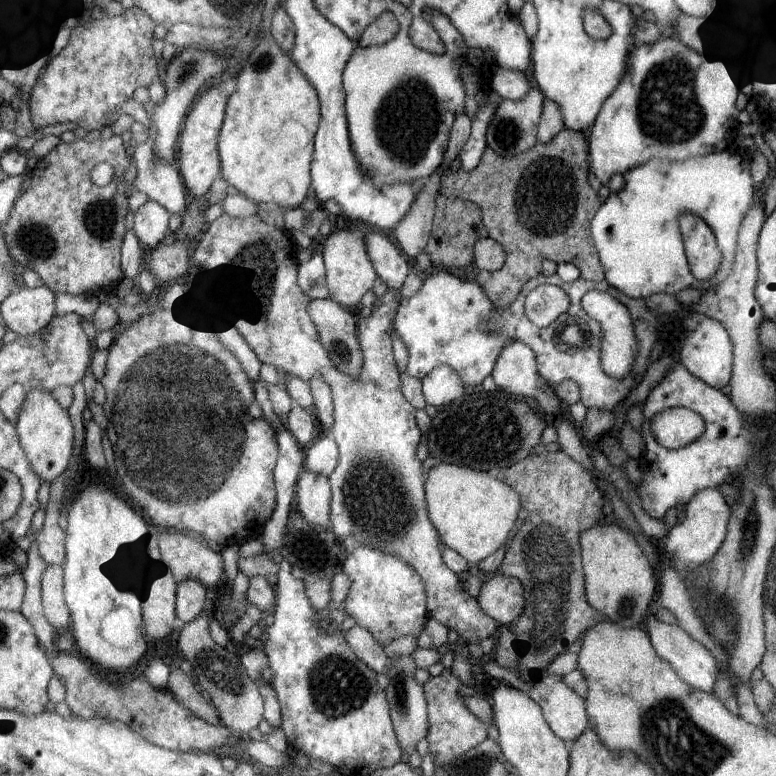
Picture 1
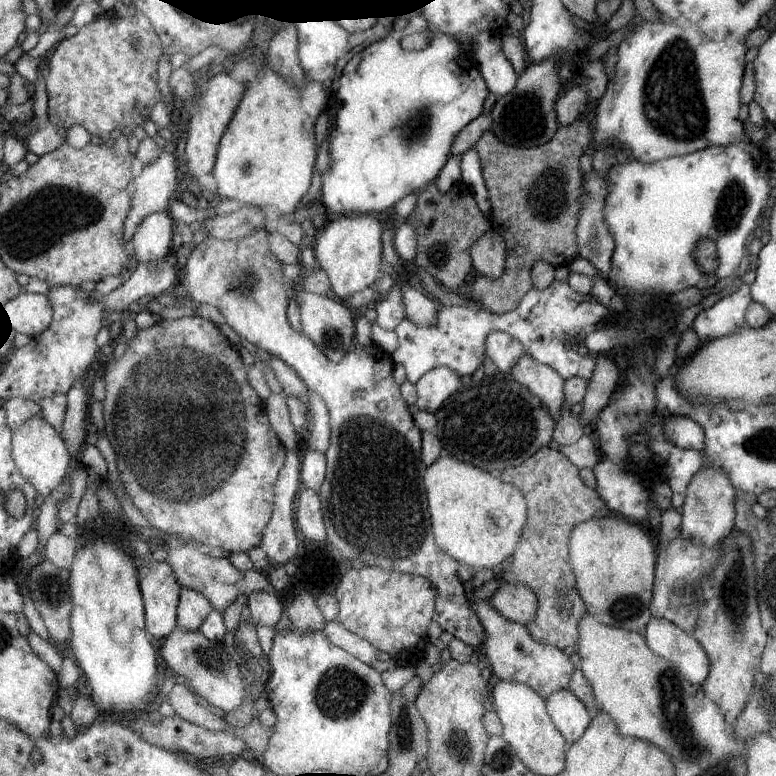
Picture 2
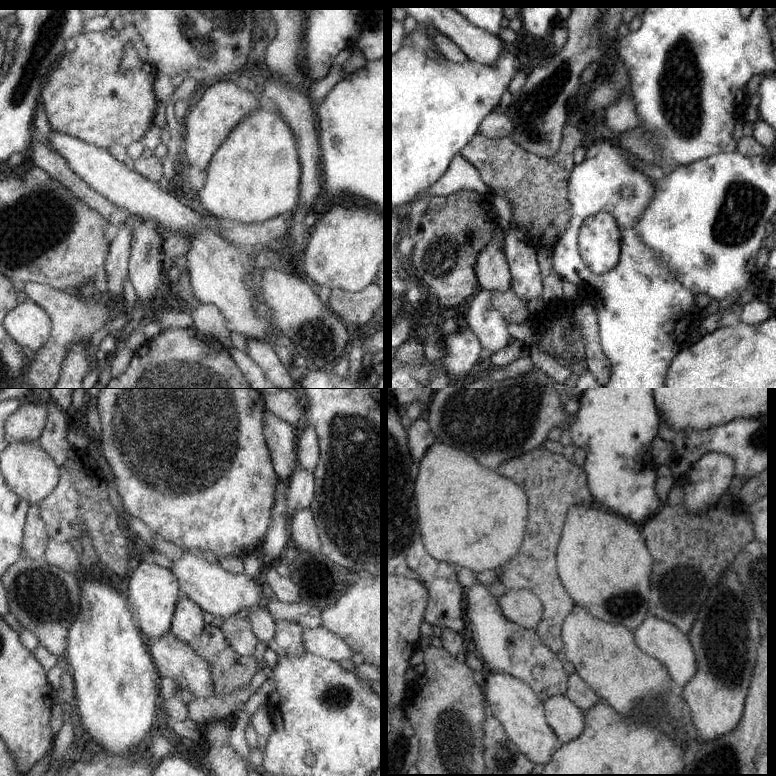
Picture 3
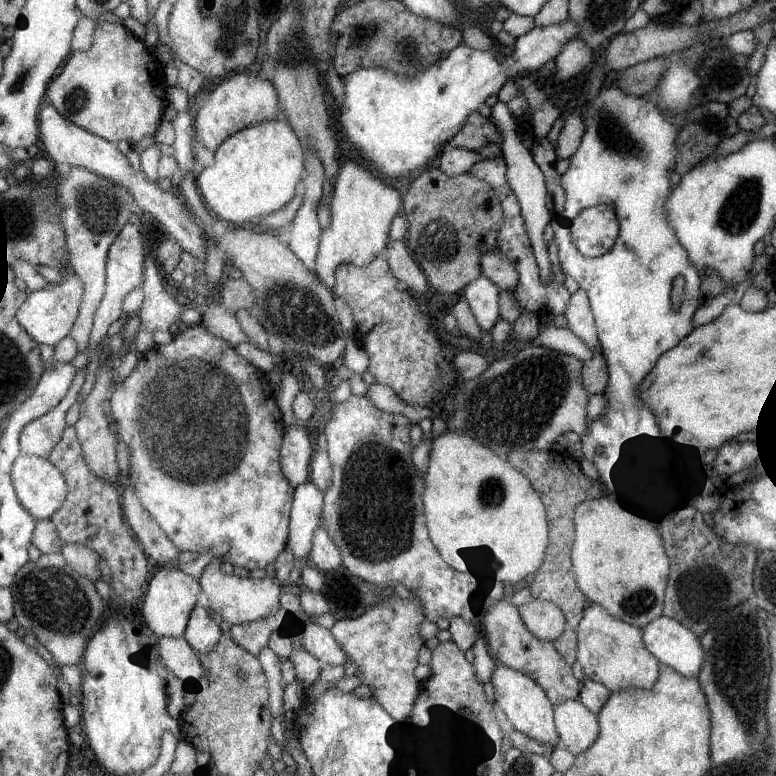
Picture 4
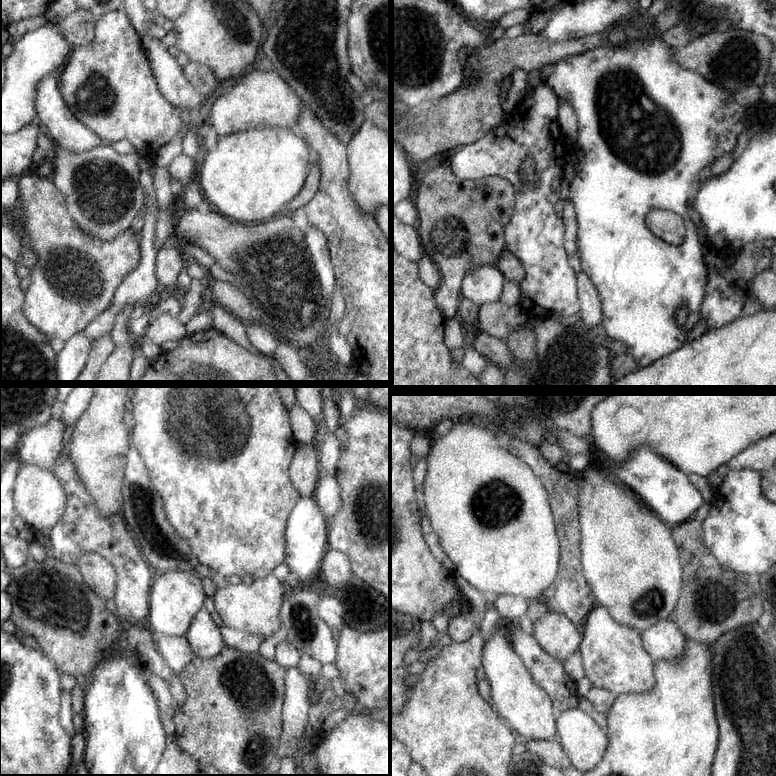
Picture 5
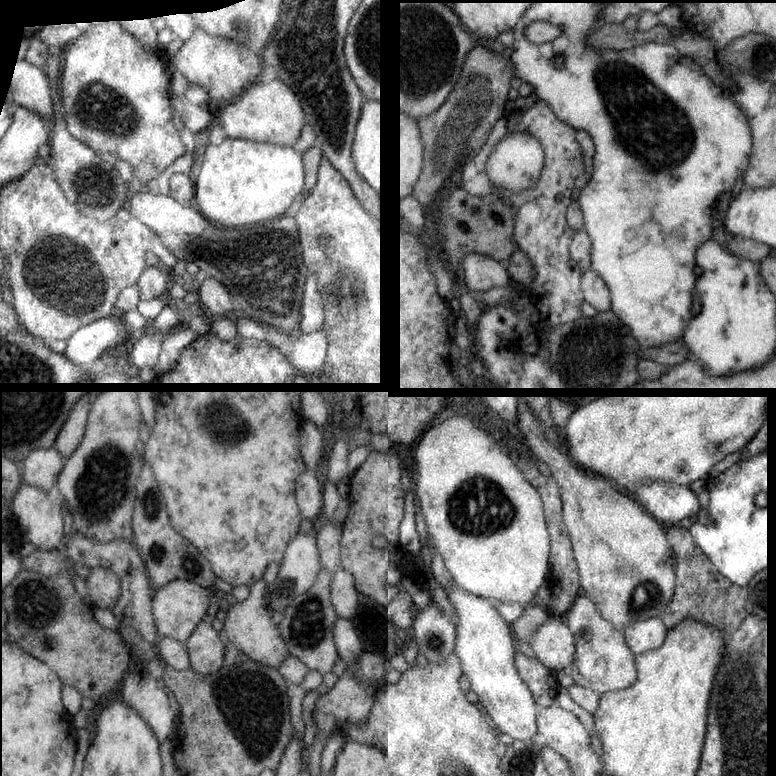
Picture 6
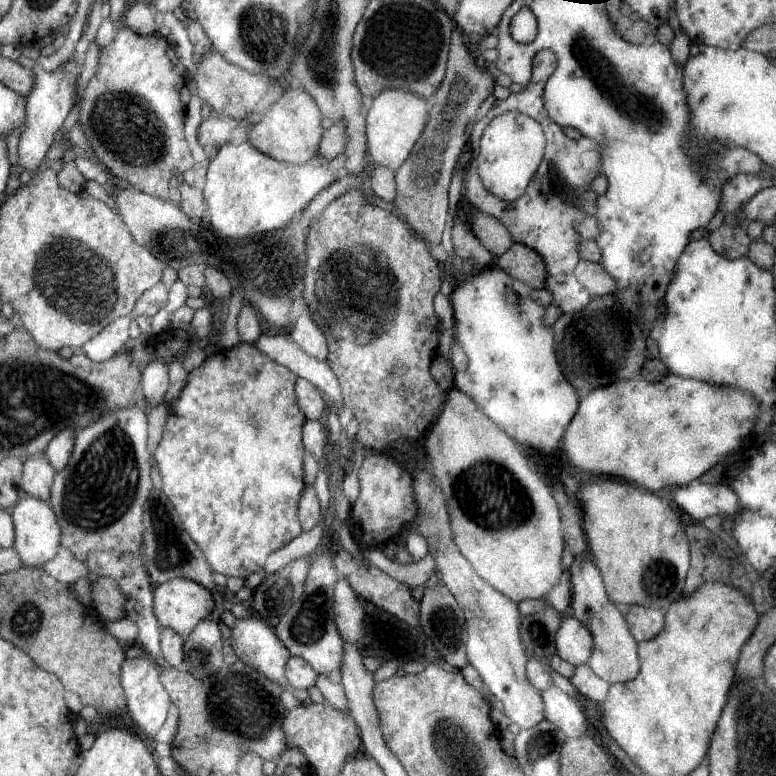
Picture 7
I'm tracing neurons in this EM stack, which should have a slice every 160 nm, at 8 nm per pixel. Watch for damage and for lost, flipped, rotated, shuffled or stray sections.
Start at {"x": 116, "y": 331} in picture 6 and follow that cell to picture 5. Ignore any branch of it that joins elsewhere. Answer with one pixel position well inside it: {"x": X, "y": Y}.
{"x": 71, "y": 361}

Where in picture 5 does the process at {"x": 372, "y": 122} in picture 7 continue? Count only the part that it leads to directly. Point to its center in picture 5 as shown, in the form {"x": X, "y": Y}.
{"x": 377, "y": 173}

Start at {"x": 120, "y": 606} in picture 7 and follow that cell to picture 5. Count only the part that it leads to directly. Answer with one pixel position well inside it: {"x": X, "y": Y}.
{"x": 99, "y": 572}

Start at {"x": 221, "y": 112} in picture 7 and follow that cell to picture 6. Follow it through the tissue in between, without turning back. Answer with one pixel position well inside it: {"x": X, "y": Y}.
{"x": 224, "y": 69}

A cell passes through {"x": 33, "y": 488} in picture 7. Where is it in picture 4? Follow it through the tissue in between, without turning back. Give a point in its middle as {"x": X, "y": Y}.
{"x": 40, "y": 438}

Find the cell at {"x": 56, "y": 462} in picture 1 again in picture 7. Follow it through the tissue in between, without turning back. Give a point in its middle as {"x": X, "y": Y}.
{"x": 39, "y": 532}

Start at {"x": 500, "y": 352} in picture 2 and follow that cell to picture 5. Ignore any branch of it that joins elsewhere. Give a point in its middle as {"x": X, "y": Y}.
{"x": 483, "y": 285}

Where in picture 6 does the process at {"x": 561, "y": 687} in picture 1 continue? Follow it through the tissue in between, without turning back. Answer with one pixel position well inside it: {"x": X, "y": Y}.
{"x": 562, "y": 732}

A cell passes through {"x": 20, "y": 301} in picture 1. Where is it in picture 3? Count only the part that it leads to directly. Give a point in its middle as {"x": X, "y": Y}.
{"x": 30, "y": 324}

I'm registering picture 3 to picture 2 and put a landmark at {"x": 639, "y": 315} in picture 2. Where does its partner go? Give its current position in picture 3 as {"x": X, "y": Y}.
{"x": 643, "y": 322}

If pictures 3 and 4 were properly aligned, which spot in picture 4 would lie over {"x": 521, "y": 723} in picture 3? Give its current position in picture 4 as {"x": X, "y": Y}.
{"x": 530, "y": 725}

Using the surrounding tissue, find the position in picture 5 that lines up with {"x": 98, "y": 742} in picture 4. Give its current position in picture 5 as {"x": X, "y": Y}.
{"x": 98, "y": 739}

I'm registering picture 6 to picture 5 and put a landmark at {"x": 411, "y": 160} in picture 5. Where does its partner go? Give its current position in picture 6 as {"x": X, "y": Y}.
{"x": 416, "y": 166}

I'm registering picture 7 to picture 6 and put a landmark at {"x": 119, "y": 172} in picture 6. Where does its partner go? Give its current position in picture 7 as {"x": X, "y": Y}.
{"x": 127, "y": 177}

